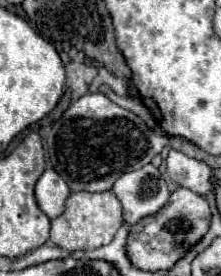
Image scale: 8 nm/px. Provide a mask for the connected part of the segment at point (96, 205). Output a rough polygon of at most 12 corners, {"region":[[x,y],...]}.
{"region":[[77,191],[51,221],[65,251],[111,243],[123,225],[113,191]]}

